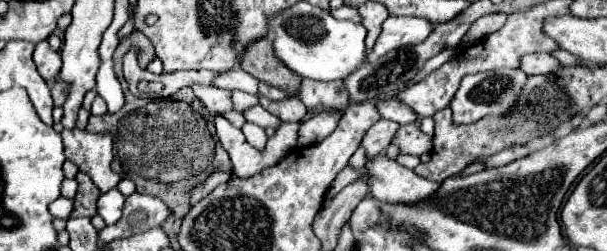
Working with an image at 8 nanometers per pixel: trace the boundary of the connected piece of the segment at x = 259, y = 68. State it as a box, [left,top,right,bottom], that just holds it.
[241,37,301,97]

